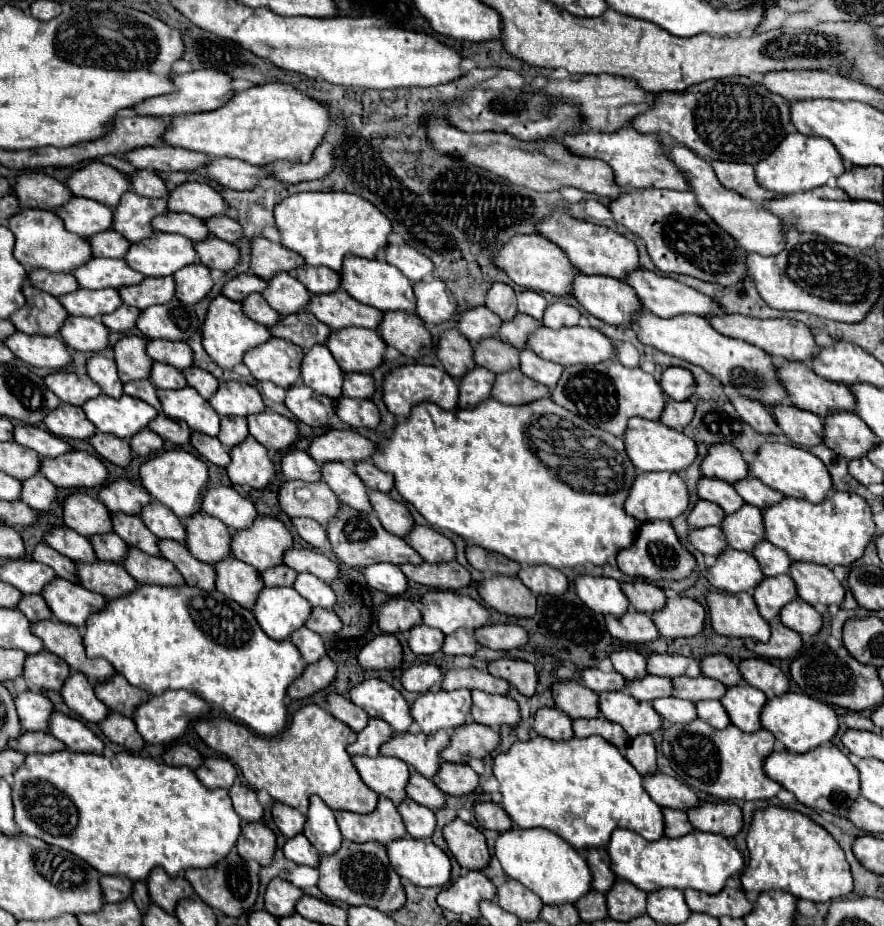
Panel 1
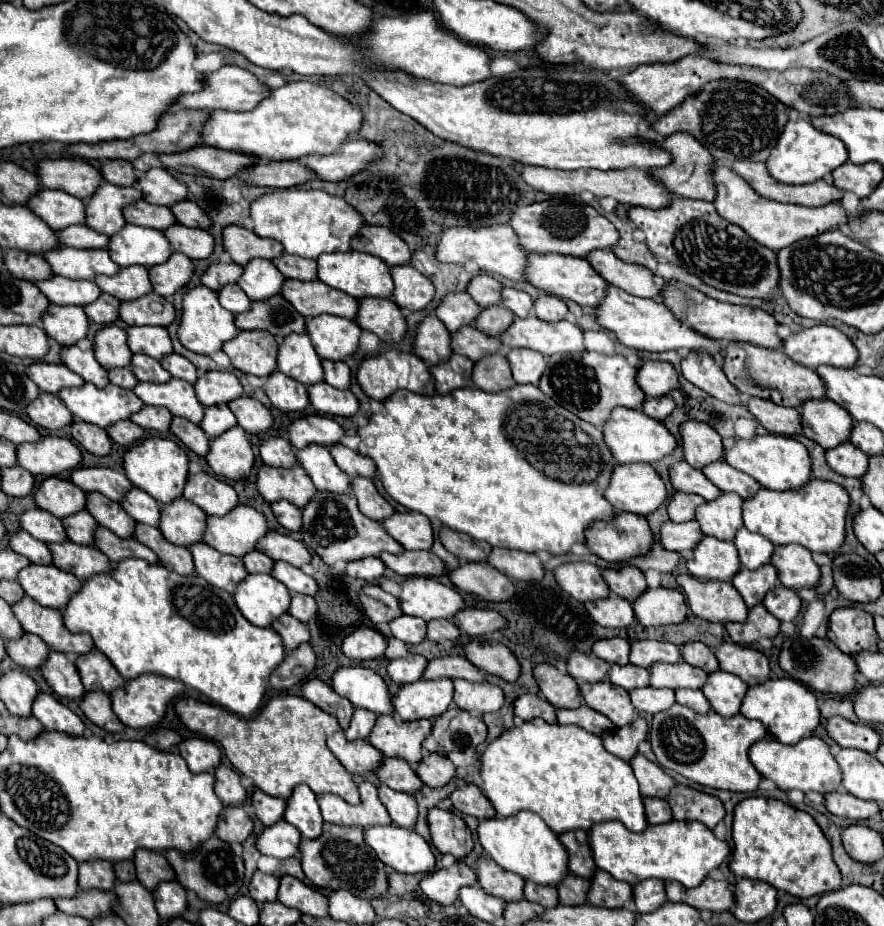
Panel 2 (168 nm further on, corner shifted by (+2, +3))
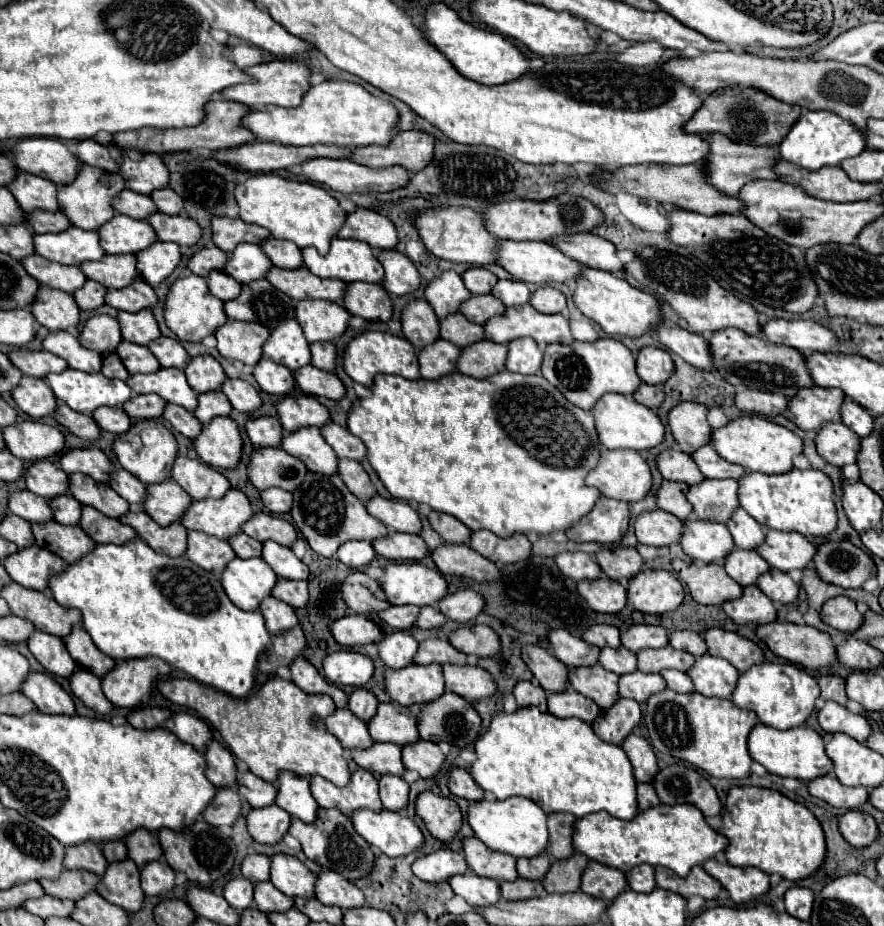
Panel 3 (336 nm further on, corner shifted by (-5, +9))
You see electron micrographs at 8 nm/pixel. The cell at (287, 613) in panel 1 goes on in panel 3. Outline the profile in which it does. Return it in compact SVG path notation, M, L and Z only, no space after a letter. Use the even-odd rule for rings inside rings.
M233 559L225 571L223 571L223 579L221 579L225 593L229 595L229 599L245 611L257 611L261 601L265 597L271 595L273 585L277 585L277 575L273 573L273 569L269 569L269 565L265 565L265 561L261 559Z

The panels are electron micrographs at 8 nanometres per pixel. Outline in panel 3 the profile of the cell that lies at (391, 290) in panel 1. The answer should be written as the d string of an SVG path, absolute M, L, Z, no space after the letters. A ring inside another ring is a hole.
M335 237L327 255L319 255L317 249L303 249L303 259L305 267L323 279L339 279L345 283L381 283L385 275L373 249L355 239Z

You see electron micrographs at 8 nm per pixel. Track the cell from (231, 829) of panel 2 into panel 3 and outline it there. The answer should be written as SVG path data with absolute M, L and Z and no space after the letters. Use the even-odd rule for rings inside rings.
M217 789L213 803L203 811L203 819L213 825L233 825L241 817L241 795L235 789Z

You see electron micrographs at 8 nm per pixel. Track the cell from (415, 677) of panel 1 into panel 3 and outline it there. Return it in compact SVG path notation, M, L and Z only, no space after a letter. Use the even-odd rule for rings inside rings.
M395 631L377 641L377 647L379 657L389 669L403 669L407 665L413 665L413 657L417 655L419 643L411 637L409 631Z

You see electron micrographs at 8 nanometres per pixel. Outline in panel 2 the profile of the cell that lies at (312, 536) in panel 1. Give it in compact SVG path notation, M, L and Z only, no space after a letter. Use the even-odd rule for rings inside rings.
M284 499L274 501L270 507L272 507L274 515L276 515L276 521L278 521L284 529L288 529L288 531L298 531L298 527L302 525L302 521L300 521L302 513L300 513L298 507L294 507L292 503L288 503L288 501L284 501Z

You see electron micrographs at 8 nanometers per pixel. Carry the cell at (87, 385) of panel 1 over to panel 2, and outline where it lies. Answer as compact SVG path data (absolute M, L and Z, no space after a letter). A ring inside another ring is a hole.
M44 361L28 365L26 375L30 375L30 379L40 387L40 391L46 393L58 393L62 387L76 387L84 383L80 375L74 375L64 365L50 365Z

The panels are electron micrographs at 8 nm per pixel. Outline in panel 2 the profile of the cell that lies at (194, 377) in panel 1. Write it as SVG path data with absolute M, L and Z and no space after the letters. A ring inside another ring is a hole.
M176 353L166 355L160 359L160 365L176 379L184 379L190 383L194 383L194 379L196 379L196 367L182 355L176 355Z

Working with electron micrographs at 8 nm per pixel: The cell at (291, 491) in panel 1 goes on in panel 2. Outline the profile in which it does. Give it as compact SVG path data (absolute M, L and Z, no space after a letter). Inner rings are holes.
M262 465L256 475L256 489L268 503L286 499L300 509L314 497L314 491L318 491L300 465L288 469Z

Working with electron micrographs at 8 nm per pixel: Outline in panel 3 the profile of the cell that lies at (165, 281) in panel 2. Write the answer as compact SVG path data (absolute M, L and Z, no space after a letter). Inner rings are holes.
M153 243L151 249L145 249L137 253L137 271L143 275L143 279L159 287L181 263L181 247L173 243Z

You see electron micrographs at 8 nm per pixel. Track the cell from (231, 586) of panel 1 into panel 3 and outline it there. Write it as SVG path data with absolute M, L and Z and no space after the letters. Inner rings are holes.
M189 531L187 541L187 557L197 563L201 569L221 575L225 565L233 561L237 555L233 553L231 545L227 541L221 541L217 537Z

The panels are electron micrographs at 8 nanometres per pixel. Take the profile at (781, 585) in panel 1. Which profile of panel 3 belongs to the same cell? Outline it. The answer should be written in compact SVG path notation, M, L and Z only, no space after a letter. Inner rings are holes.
M733 549L725 561L727 573L743 587L755 585L757 577L769 571L769 563L757 553L757 551L743 551L743 549Z

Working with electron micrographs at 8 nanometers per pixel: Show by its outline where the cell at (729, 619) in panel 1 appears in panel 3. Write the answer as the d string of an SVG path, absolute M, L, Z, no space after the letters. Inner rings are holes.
M673 559L673 569L687 585L691 597L701 605L723 605L725 601L733 601L743 593L743 587L733 581L719 563L697 567L693 563Z

